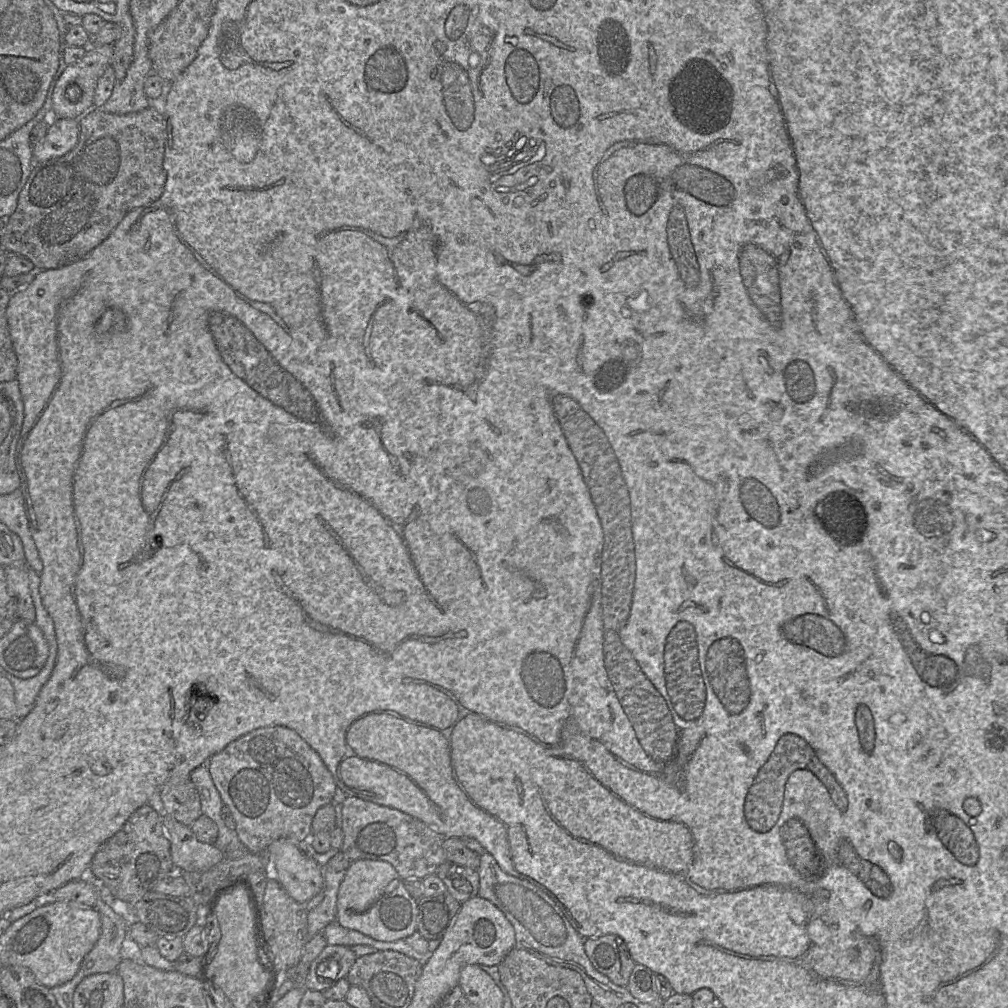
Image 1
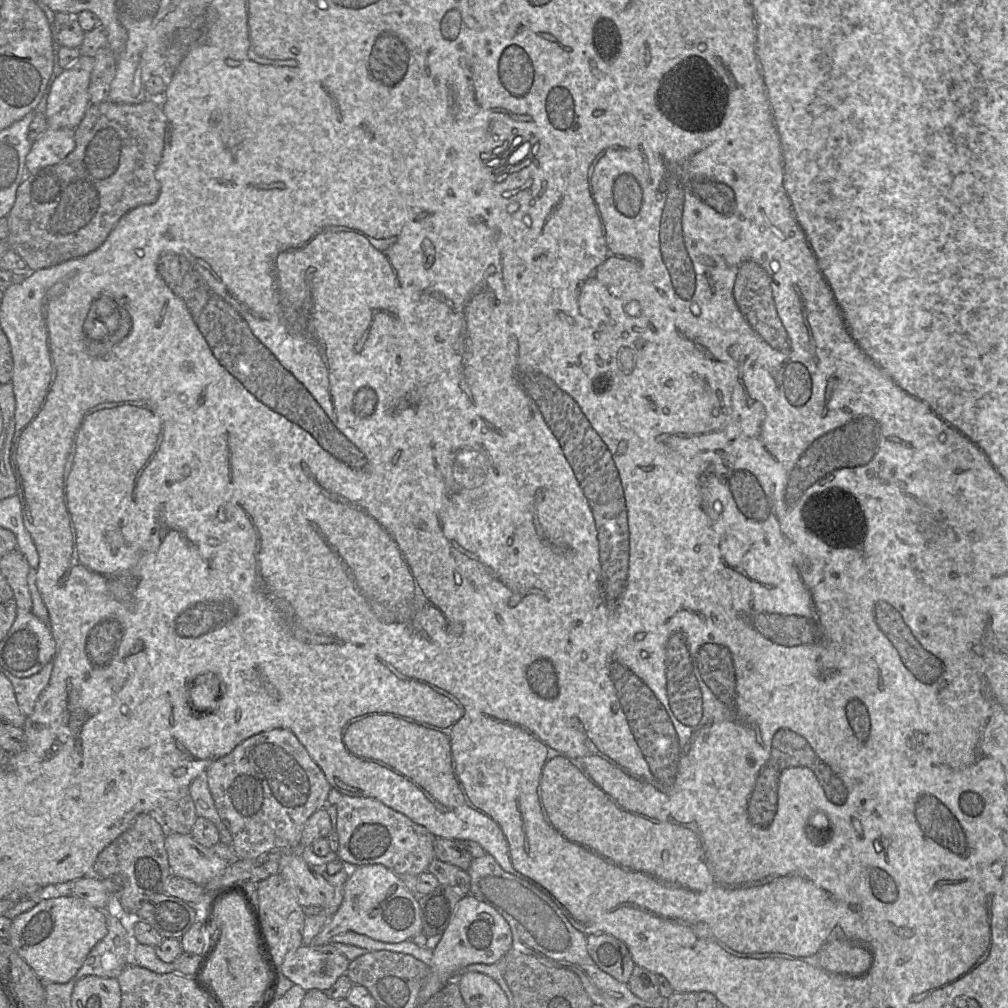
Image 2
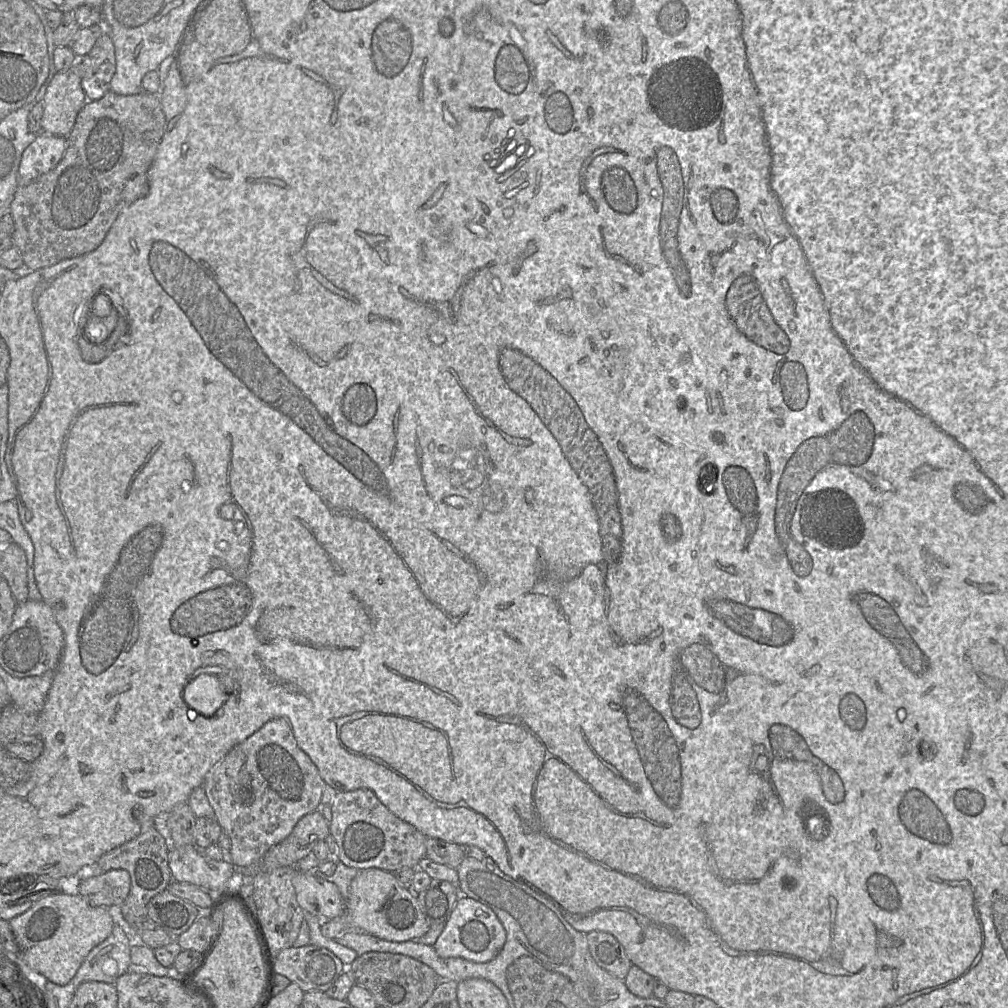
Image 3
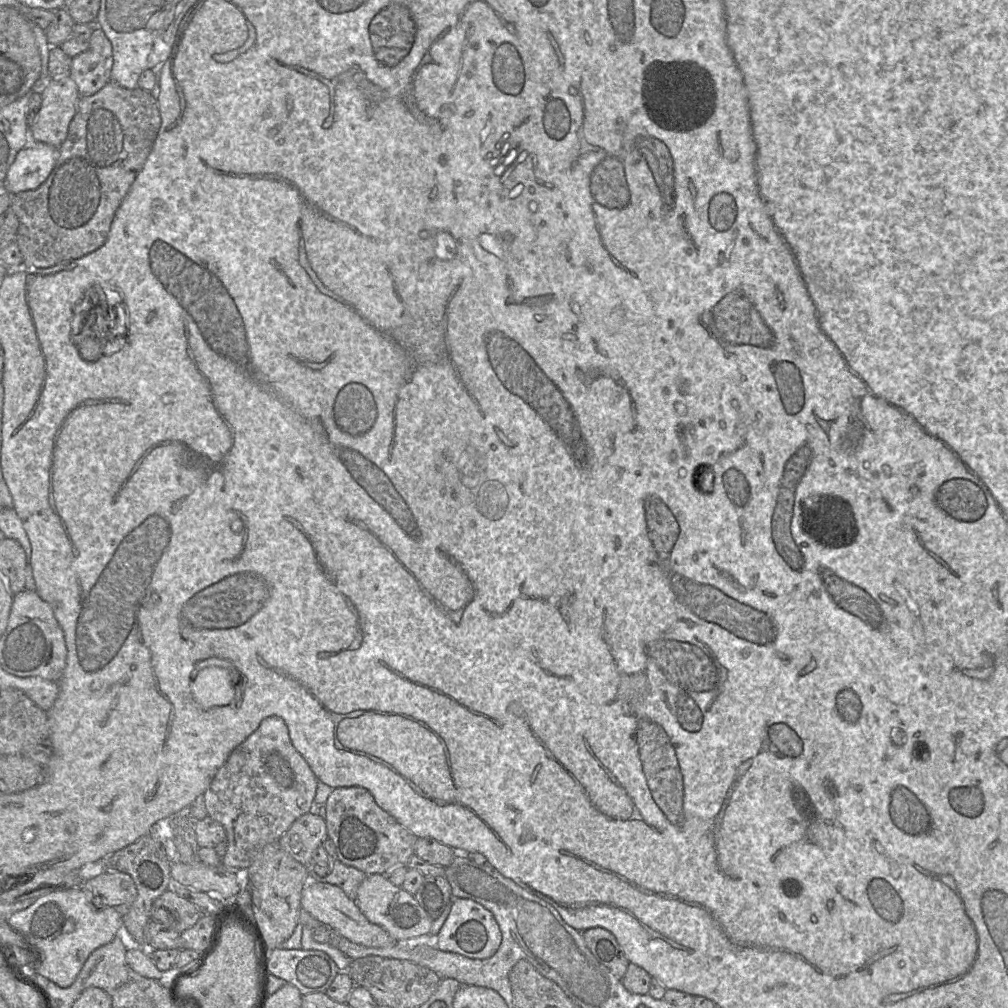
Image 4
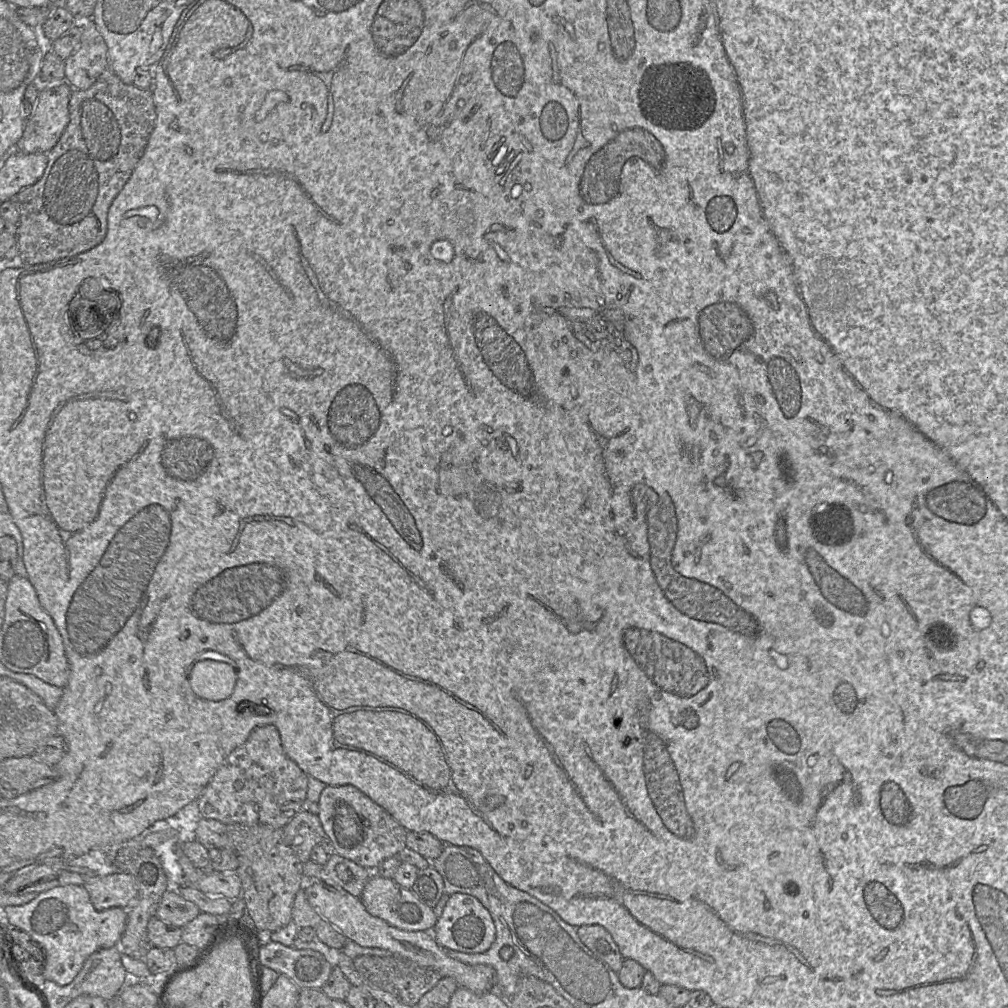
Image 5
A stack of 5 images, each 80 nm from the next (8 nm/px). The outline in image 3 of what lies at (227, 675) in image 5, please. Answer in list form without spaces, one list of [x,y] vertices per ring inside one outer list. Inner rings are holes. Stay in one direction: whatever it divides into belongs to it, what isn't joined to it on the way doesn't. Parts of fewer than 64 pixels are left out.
[[[207,673],[190,681],[183,691],[185,703],[205,717],[214,716],[228,697],[218,677]]]

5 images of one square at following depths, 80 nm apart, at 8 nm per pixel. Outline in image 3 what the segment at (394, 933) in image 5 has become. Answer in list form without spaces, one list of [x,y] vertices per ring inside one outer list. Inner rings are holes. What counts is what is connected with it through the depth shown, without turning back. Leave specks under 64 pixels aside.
[[[295,868],[293,887],[297,902],[303,911],[322,920],[340,916],[345,910],[346,900],[337,885],[312,872],[303,872]]]

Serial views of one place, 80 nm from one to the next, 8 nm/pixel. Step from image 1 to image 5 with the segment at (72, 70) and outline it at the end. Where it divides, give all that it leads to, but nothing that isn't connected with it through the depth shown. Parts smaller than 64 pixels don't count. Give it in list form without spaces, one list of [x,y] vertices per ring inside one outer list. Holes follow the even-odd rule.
[[[64,81],[39,92],[35,108],[26,119],[22,137],[16,145],[21,153],[48,153],[69,123],[69,101],[73,89]]]

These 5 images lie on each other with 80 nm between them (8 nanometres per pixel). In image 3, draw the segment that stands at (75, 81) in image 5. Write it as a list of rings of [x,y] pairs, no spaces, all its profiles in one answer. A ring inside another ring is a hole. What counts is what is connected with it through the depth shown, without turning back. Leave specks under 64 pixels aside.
[[[103,33],[89,53],[78,57],[76,63],[87,99],[101,99],[110,90],[110,82],[116,70],[114,44],[110,35]]]

